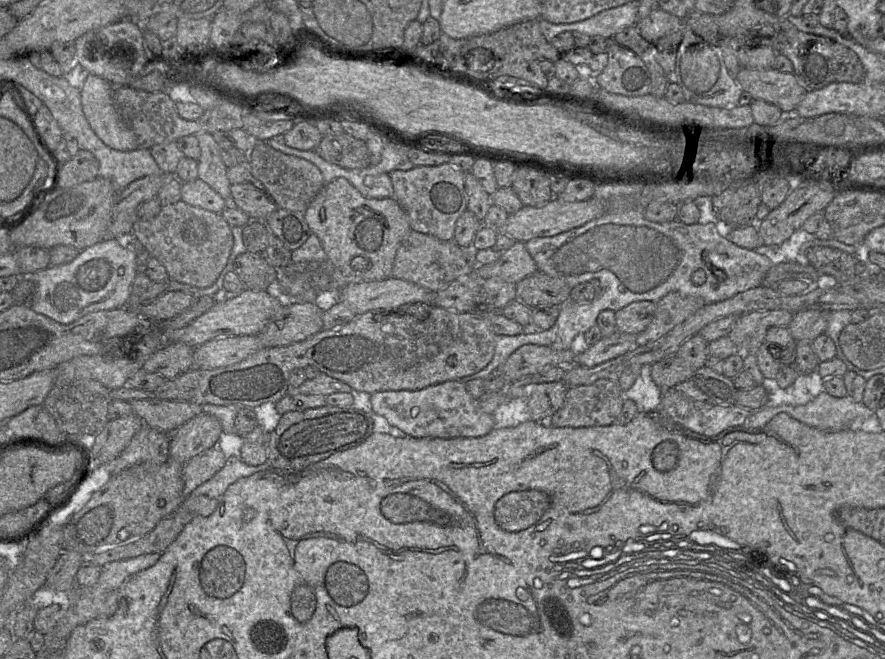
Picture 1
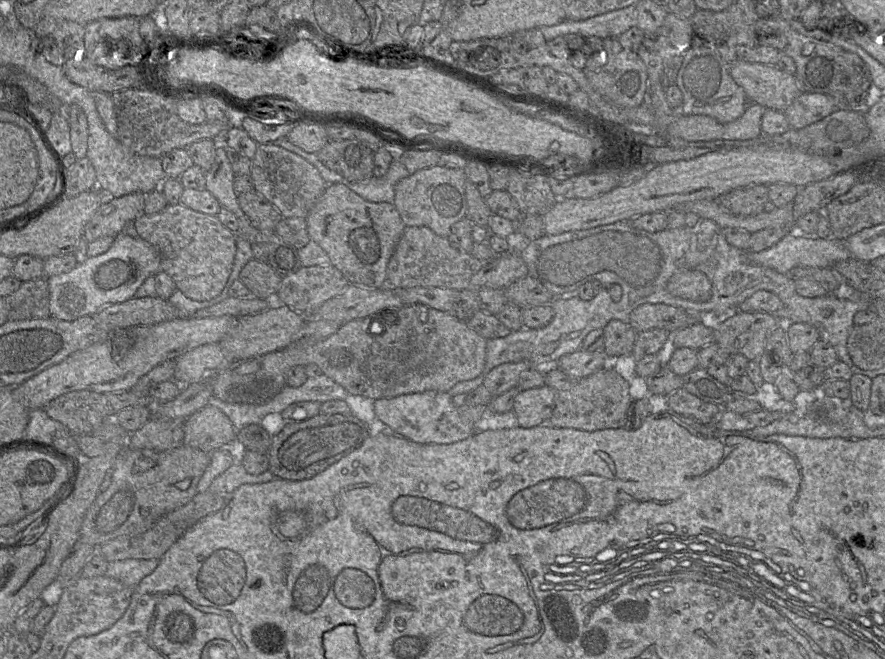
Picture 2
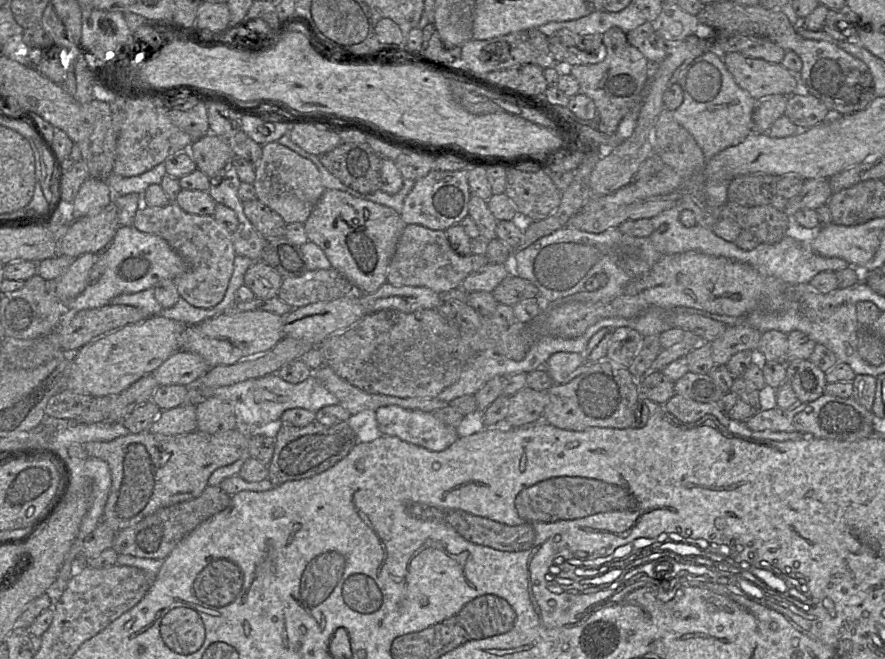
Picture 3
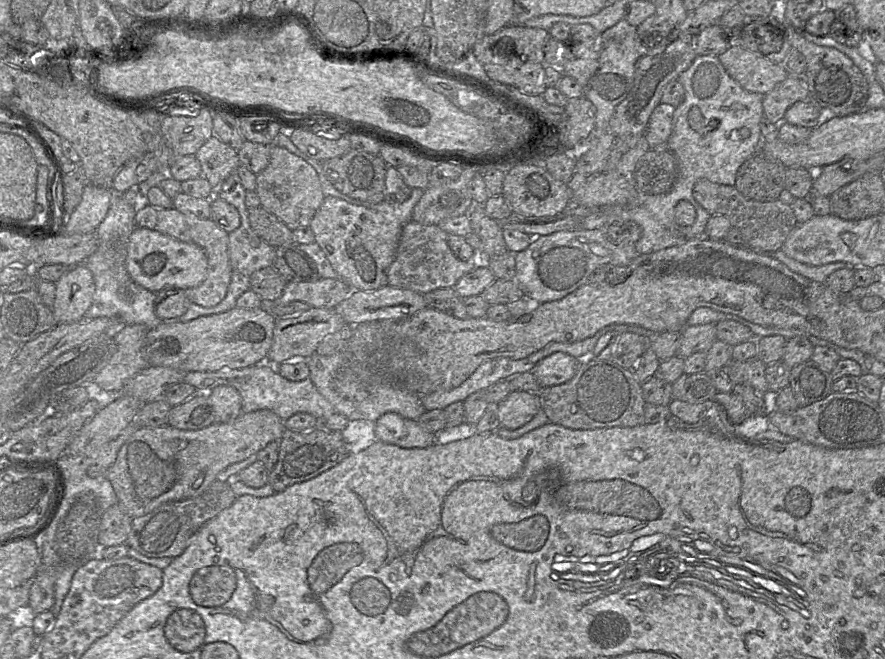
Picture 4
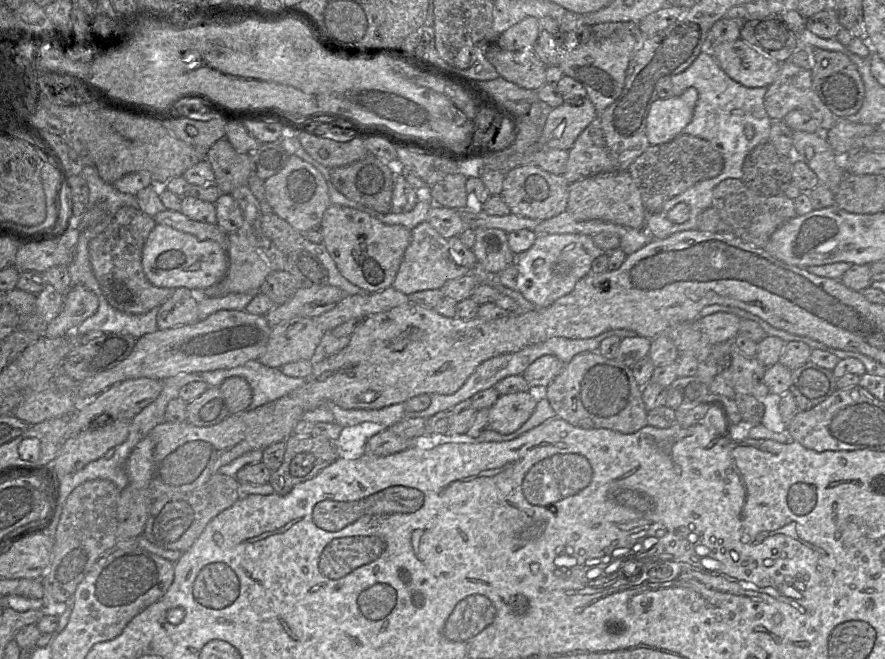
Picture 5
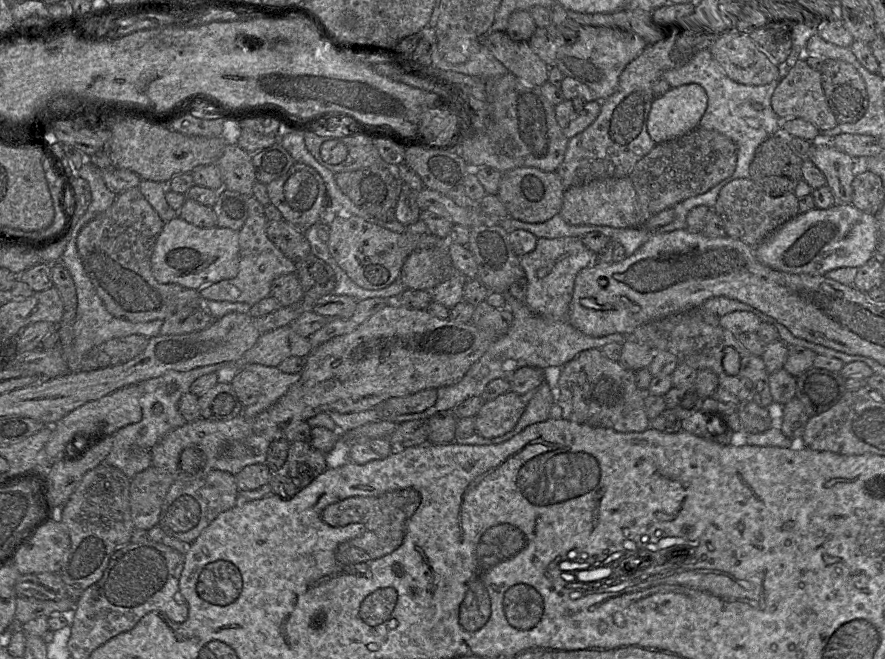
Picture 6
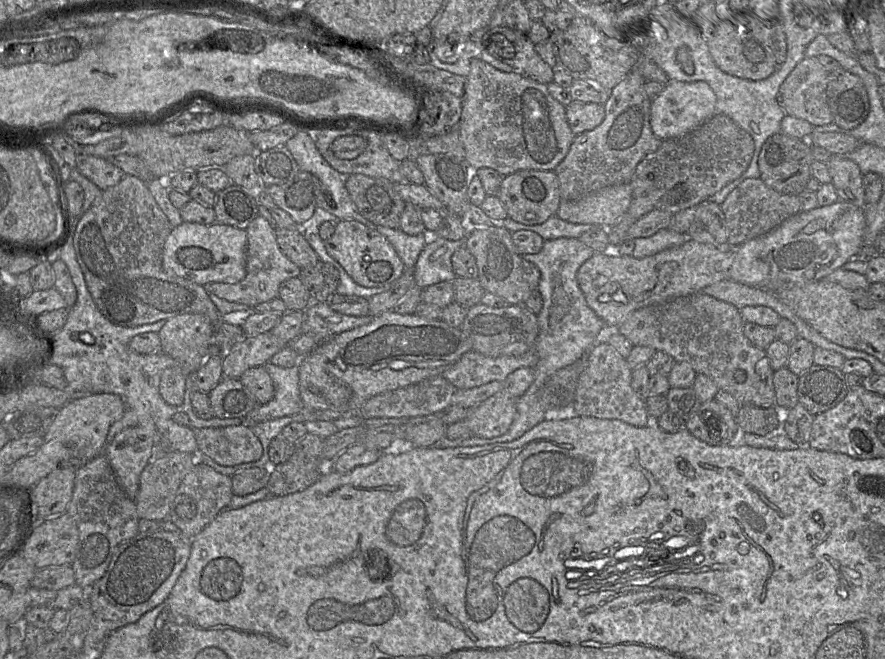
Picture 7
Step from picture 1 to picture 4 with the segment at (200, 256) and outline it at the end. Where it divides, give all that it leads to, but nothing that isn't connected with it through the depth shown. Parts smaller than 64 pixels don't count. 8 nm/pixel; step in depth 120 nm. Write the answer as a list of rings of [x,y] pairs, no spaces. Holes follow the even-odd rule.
[[[146,205],[137,211],[135,222],[137,227],[145,227],[179,241],[196,244],[204,250],[208,261],[208,273],[200,285],[184,291],[189,302],[210,308],[218,305],[225,298],[233,272],[229,258],[229,233],[210,218],[199,219],[192,214],[184,214],[174,207],[159,208]]]

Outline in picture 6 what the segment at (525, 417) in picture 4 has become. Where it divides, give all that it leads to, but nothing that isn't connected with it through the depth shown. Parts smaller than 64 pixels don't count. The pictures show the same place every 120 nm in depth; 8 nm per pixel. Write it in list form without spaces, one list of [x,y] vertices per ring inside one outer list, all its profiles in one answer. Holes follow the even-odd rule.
[[[508,391],[485,402],[474,416],[476,434],[496,438],[513,430],[524,413],[526,398]]]

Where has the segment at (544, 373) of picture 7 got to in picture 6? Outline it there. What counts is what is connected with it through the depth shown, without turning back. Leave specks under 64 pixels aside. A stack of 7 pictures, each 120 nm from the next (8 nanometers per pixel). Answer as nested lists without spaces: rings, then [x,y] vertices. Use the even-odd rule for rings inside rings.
[[[579,237],[539,238],[535,249],[519,256],[528,282],[526,304],[537,315],[555,321],[567,321],[577,274],[596,261],[596,255]],[[544,381],[526,398],[526,407],[520,420],[513,430],[496,438],[484,438],[479,434],[464,439],[455,439],[461,445],[489,445],[503,443],[522,432],[526,427],[537,422],[543,422],[550,417],[552,405],[556,402],[556,392]]]

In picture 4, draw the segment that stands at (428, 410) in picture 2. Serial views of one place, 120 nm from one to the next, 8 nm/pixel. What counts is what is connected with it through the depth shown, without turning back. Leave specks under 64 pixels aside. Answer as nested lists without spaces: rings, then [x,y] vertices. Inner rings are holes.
[[[393,412],[385,413],[375,422],[376,441],[402,448],[428,447],[437,441],[437,435],[425,430],[416,420]]]

